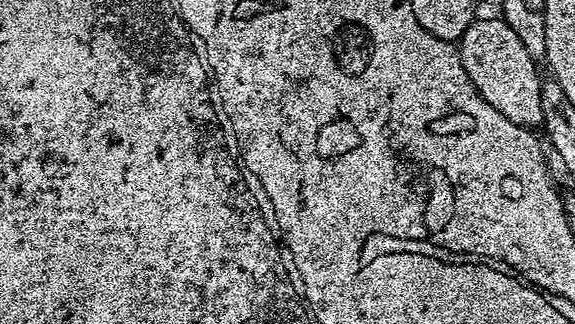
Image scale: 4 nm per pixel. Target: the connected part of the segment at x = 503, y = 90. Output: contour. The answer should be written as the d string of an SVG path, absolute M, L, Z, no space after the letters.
M474 18L459 40L461 64L479 97L483 97L491 109L499 109L499 113L503 113L507 121L515 121L515 125L533 129L543 124L543 79L537 76L535 57L519 37L516 26L501 19Z

